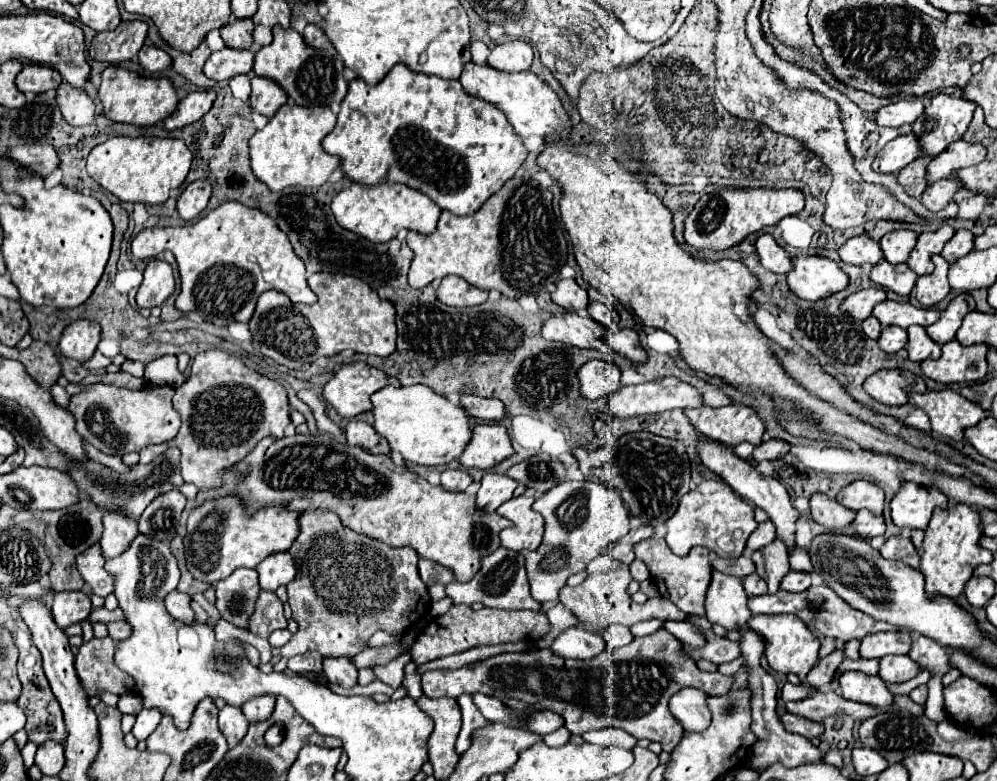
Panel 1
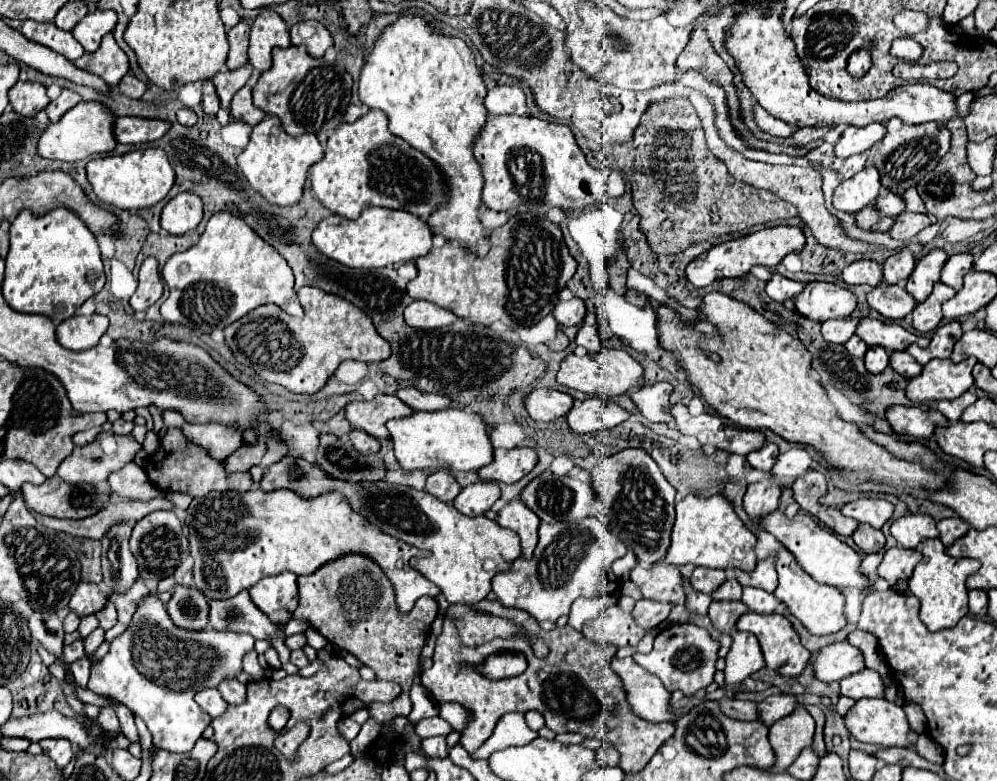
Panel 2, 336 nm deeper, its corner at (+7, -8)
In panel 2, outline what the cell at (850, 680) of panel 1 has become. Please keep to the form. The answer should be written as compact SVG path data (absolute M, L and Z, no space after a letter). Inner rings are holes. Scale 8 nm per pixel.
M863 698L855 702L845 716L845 726L859 742L877 744L879 748L913 746L907 738L911 728L903 708L885 698Z

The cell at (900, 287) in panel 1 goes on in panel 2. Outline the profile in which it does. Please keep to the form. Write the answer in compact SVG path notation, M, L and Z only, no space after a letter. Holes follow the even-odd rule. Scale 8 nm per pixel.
M887 282L873 288L867 294L867 302L873 310L877 310L887 320L905 318L907 314L913 312L913 308L917 304L903 286L889 286Z

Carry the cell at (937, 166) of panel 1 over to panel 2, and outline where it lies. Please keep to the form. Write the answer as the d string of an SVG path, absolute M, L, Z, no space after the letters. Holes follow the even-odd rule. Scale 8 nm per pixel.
M891 192L885 194L885 196L879 196L873 202L873 206L877 208L877 212L881 212L885 216L891 216L891 218L905 212L905 200L901 196L897 196L897 194L891 194Z

